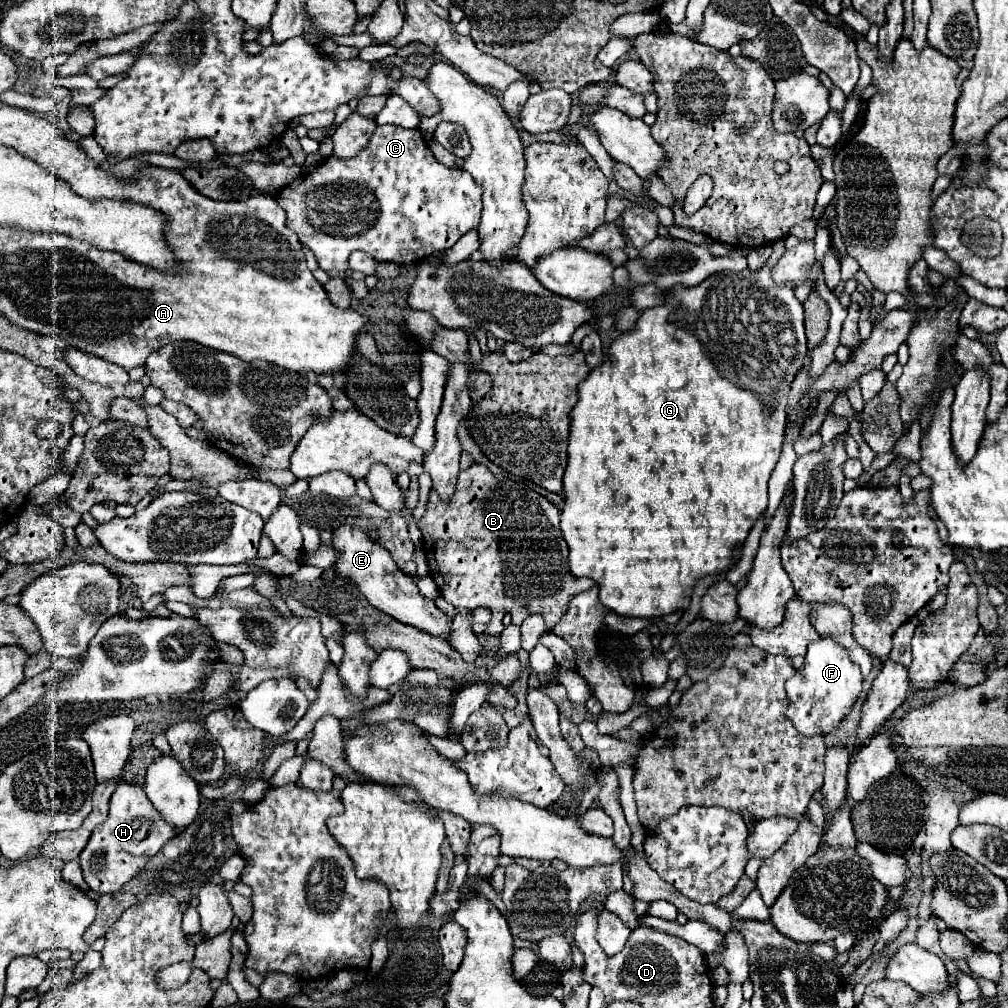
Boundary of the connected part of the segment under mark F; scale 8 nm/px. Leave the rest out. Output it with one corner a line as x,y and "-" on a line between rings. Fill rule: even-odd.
820,636
820,640
808,646
806,662
800,670
796,670
794,678
786,682
786,692
790,706
786,710
786,718
794,722
800,734
828,734
834,730
846,712
856,702
862,690
862,674
856,662
852,662
848,648
844,648
832,636

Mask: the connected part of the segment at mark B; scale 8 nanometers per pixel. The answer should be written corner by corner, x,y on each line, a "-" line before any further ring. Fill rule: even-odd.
472,464
470,468
460,470
456,490
450,500
442,500
432,488
426,516
418,522
418,528
422,530
422,544
426,550
430,576
438,584
444,600
452,602
458,608
458,616
454,618
454,628
458,630
452,630
454,634
450,646
456,648
462,658
468,658
468,654
464,654
468,652
468,644
460,642
468,642
470,632
466,632
466,624
470,628
468,614
472,608
482,606
492,612
486,630
492,636
500,636
500,632
504,630
502,618
506,612
510,612
510,606
514,604
520,604
522,620
530,614
542,614
546,616
548,630
552,630
558,618
566,612
566,600
582,590
588,590
594,584
594,580
590,578
574,578
568,570
568,546
560,532
560,510
546,496
540,496
524,482
496,482
496,476
484,464

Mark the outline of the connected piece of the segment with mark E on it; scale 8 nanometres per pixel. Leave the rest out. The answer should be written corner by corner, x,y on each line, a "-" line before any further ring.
348,524
338,526
336,530
332,530
332,548
340,554
334,564
338,576
342,580
352,582
374,608
382,610
384,614
390,614
392,618
404,624
416,626
428,634
436,634
440,638
446,638
450,634
450,620
446,618
446,614
442,614
434,606
434,600
422,598
416,582
396,566
390,554
386,554
386,548
382,548
378,540
368,536
366,530

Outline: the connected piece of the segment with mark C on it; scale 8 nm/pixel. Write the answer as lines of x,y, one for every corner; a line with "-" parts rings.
386,124
386,126
378,126
376,128
370,144
358,156
348,158
348,160
342,160
338,156
328,156
328,160
324,160
320,166
314,168
314,184
306,182
306,178
300,178
294,184
288,184
286,188
282,188
276,194
276,202
286,212
286,226
292,232
298,234
298,240
304,246
308,246
314,252
314,256
318,260
318,266
322,270
326,270
330,274
330,278
336,278
336,276
344,278
346,270
348,270
348,256
354,250
362,250
368,256
372,256
374,260
378,260
378,262
404,264
404,262
418,262
418,260
424,260
428,254
444,252
444,250
452,248
462,238
462,234
466,234
472,228
478,228
478,224
480,224
480,216
482,216
482,186
478,186
478,182
468,172
464,172
464,170
450,170
444,164
440,164
434,158
432,150
428,148
428,144
426,144
426,140
424,140
424,136
422,136
422,132
418,128
402,128
402,126

